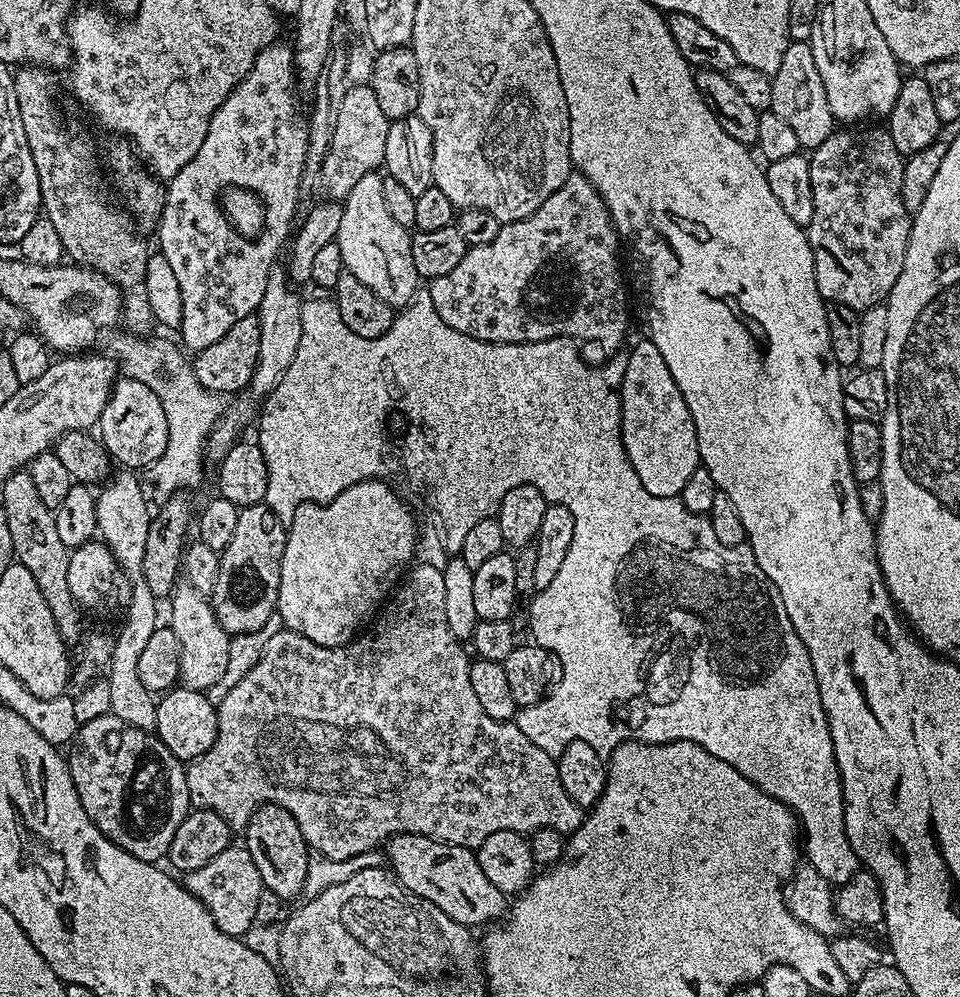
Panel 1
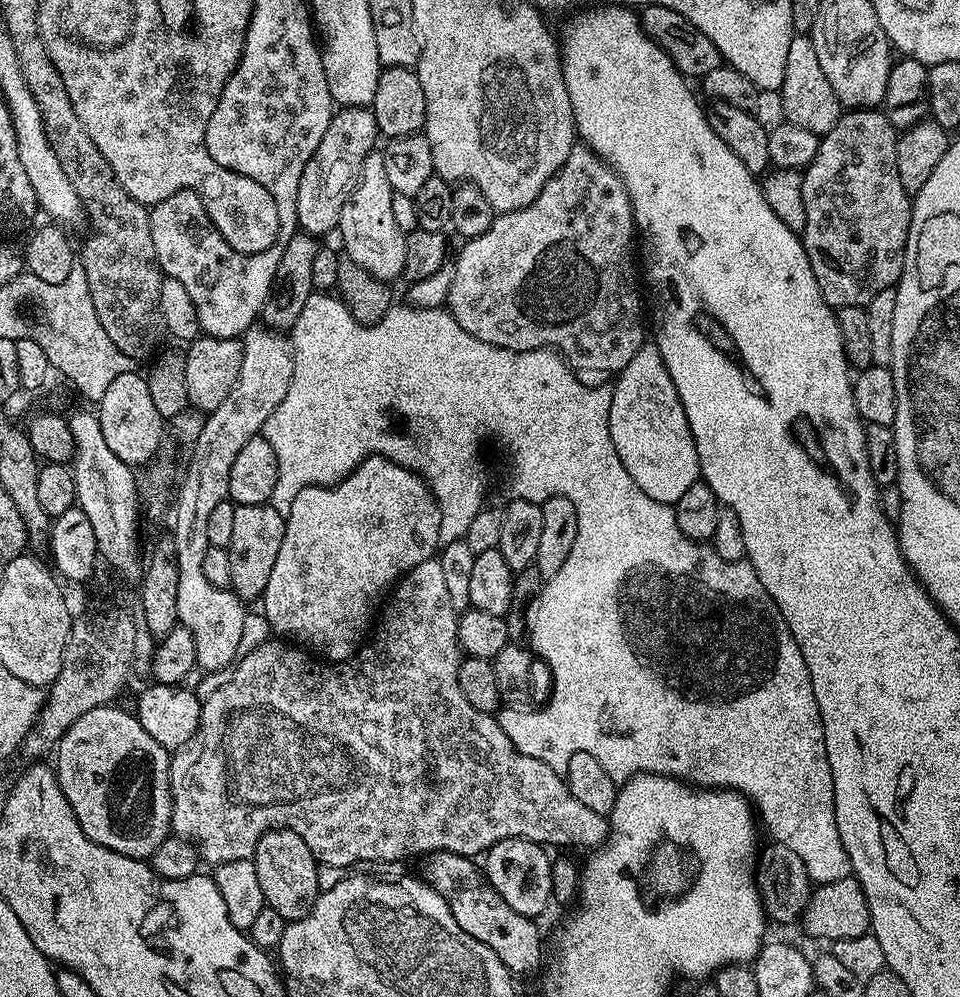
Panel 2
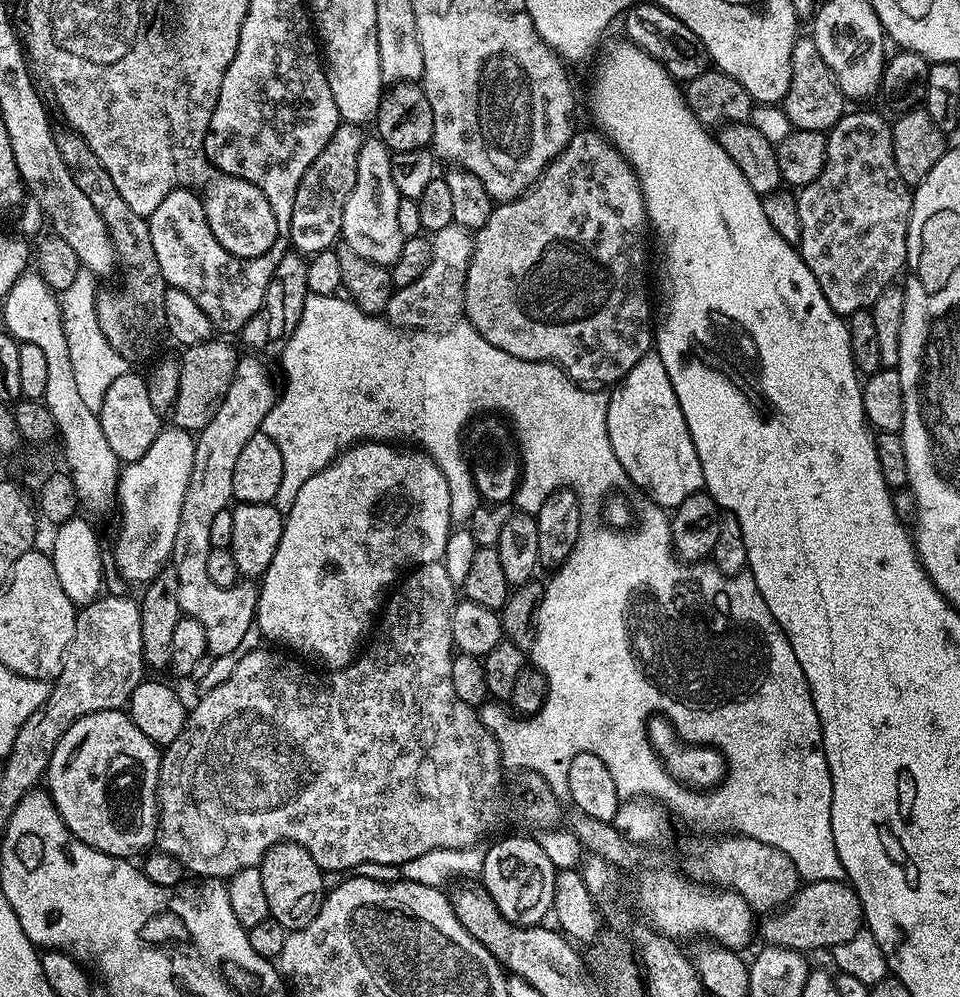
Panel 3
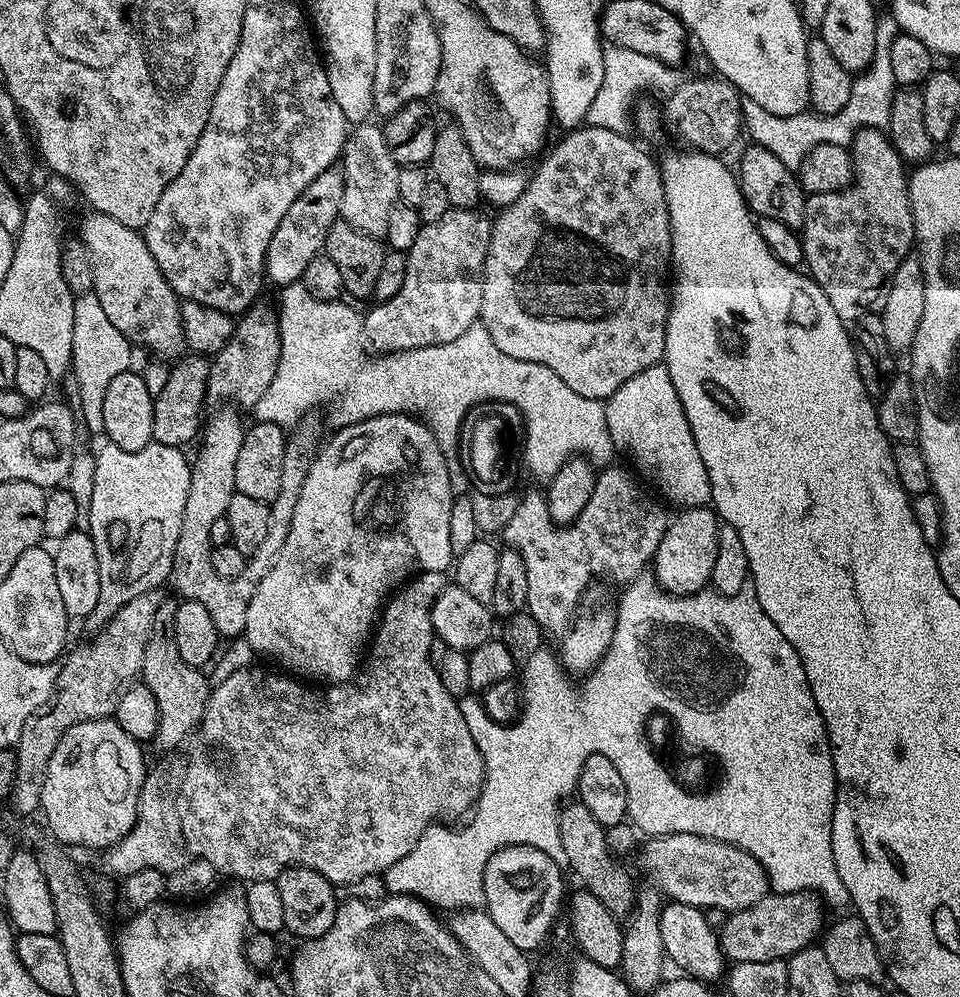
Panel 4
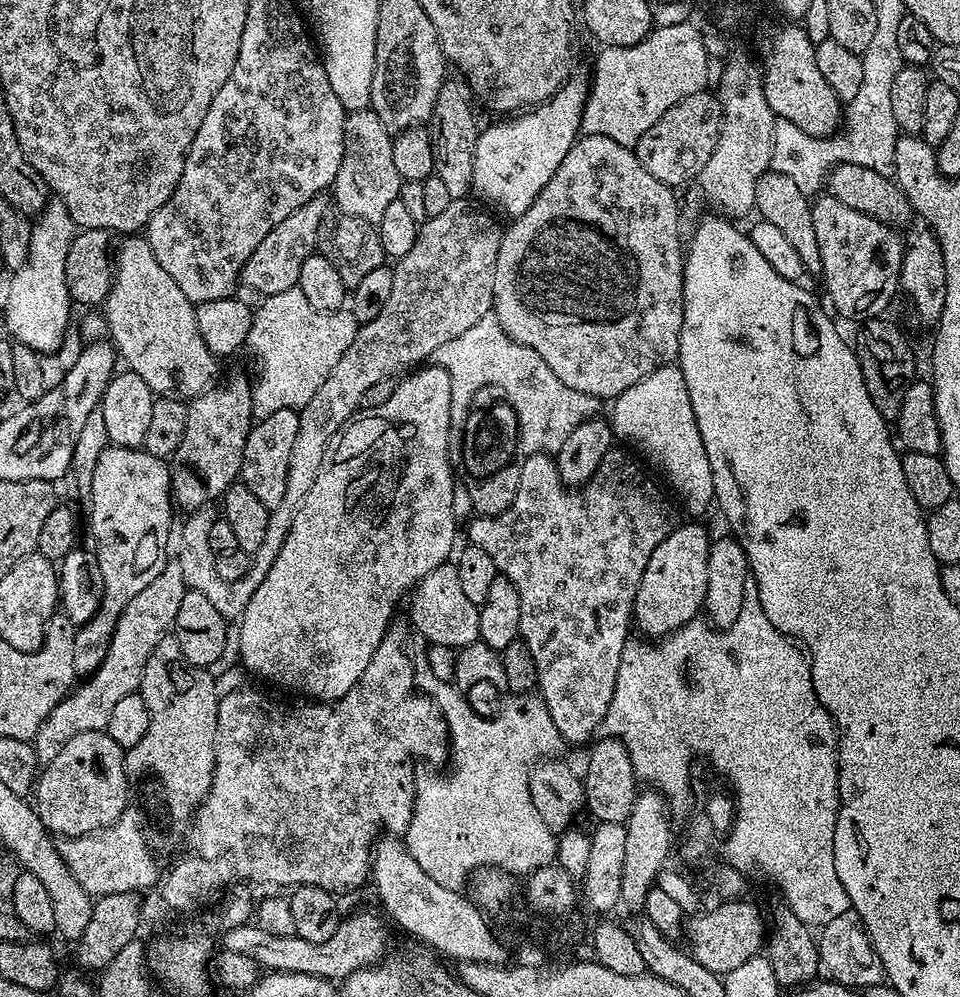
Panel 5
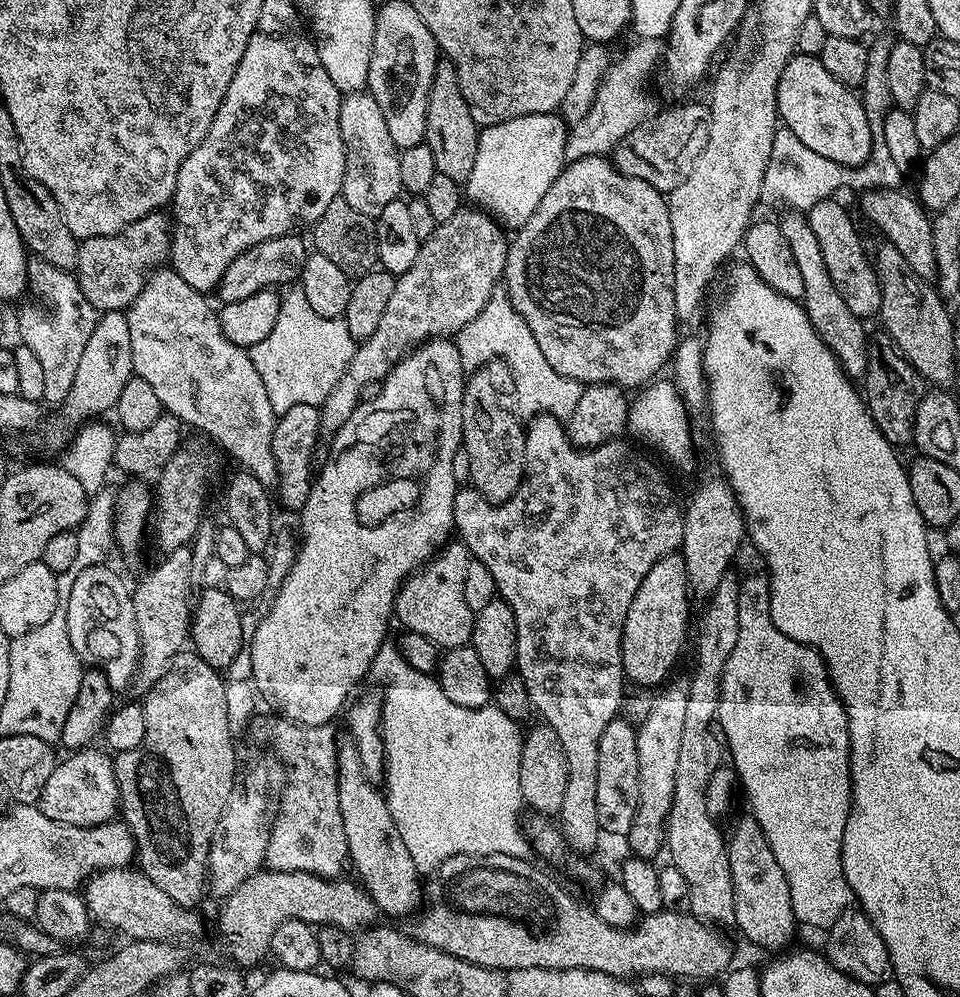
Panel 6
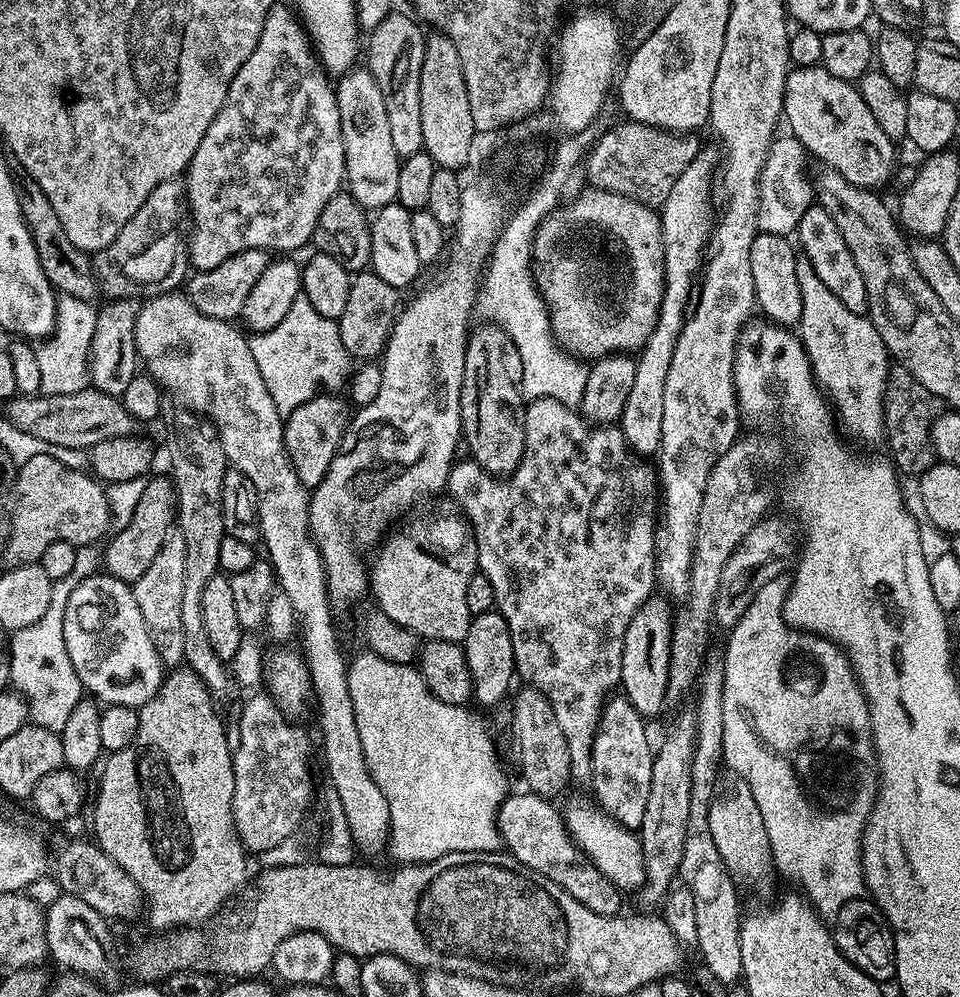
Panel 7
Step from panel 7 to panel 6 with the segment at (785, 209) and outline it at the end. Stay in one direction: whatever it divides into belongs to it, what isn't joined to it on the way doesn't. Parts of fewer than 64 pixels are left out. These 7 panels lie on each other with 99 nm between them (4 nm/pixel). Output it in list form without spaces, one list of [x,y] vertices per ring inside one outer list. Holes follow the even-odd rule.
[[[880,40],[868,49],[868,69],[862,85],[862,99],[866,118],[870,122],[872,131],[872,152],[863,164],[856,168],[847,168],[845,164],[830,162],[830,158],[822,158],[822,154],[814,154],[810,146],[802,146],[798,138],[789,128],[777,127],[774,134],[774,146],[770,150],[770,162],[766,166],[766,178],[762,193],[765,201],[772,204],[785,204],[785,209],[807,213],[809,208],[818,206],[818,202],[835,197],[839,188],[853,188],[856,194],[869,192],[872,188],[900,188],[900,176],[902,170],[898,167],[894,158],[890,158],[890,150],[886,150],[882,122],[888,112],[892,99],[890,98],[890,86],[886,86],[886,62],[890,58],[892,44],[889,41]]]

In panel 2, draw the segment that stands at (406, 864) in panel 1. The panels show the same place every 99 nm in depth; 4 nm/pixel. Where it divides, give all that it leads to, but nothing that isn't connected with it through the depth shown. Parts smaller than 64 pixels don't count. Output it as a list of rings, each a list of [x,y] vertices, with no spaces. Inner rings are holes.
[[[433,852],[423,861],[422,879],[425,884],[432,885],[438,894],[442,894],[446,906],[450,906],[450,914],[454,914],[454,922],[458,922],[458,926],[462,926],[470,938],[478,938],[482,946],[490,946],[490,950],[498,954],[509,972],[519,974],[532,972],[536,967],[539,969],[540,959],[544,956],[544,944],[540,941],[537,921],[510,910],[502,894],[494,890],[481,865],[479,868],[476,863],[475,859],[457,852]]]

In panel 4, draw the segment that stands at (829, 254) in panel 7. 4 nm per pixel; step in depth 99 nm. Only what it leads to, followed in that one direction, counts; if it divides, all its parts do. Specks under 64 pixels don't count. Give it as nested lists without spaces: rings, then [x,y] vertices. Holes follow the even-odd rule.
[[[878,128],[860,129],[852,139],[850,151],[854,177],[852,183],[840,192],[809,195],[802,229],[807,275],[812,277],[822,294],[830,298],[834,314],[838,314],[838,318],[845,322],[855,322],[866,314],[880,313],[884,309],[894,270],[898,270],[898,266],[902,266],[904,259],[913,251],[916,239],[916,223],[908,197],[910,176],[904,161],[888,139],[887,131]]]

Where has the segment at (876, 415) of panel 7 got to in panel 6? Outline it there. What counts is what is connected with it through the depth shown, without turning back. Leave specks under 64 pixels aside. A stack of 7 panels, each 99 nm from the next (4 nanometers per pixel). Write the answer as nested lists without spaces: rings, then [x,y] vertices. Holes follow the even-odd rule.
[[[791,210],[783,214],[785,216],[779,217],[778,223],[782,234],[786,237],[787,244],[790,245],[790,251],[794,254],[798,270],[802,274],[802,290],[804,291],[802,303],[806,314],[814,330],[822,338],[822,342],[836,355],[836,360],[840,363],[844,373],[850,378],[863,377],[866,370],[869,341],[869,337],[864,336],[865,321],[859,316],[850,314],[850,309],[846,307],[846,302],[842,302],[830,274],[826,274],[826,261],[822,258],[822,246],[818,246],[818,238],[815,237],[814,230],[810,230],[807,219],[801,213]]]

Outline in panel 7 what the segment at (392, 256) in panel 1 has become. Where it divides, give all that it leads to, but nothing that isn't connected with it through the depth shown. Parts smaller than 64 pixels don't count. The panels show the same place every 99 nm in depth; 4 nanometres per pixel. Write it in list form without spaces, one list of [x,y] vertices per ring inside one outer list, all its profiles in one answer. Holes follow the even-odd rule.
[[[356,66],[335,81],[338,118],[344,147],[344,179],[347,191],[365,210],[375,210],[393,203],[398,194],[398,170],[401,156],[394,150],[390,125],[386,119],[386,102],[378,82],[367,67]]]

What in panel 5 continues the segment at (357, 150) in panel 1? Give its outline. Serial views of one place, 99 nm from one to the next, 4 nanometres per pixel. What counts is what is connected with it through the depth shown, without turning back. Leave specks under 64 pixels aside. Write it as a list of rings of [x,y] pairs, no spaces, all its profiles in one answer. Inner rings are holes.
[[[321,194],[298,206],[298,210],[290,214],[290,218],[282,218],[282,222],[278,222],[278,226],[274,226],[274,230],[270,230],[270,234],[266,234],[262,242],[258,242],[258,250],[254,250],[254,254],[246,258],[246,266],[242,266],[240,271],[240,284],[252,292],[260,292],[261,297],[282,294],[282,290],[295,288],[298,273],[302,271],[302,262],[306,262],[306,258],[317,251],[318,230],[329,212],[329,197]]]

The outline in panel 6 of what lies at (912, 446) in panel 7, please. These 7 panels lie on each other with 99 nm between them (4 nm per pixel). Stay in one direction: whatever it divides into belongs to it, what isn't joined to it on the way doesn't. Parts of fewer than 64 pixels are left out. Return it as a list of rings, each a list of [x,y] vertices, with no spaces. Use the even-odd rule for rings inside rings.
[[[880,330],[868,341],[868,357],[866,370],[862,377],[862,395],[868,406],[868,413],[874,418],[878,430],[893,446],[912,444],[912,430],[914,410],[918,406],[920,397],[926,391],[926,381],[922,379],[910,366],[910,362],[897,350],[896,345],[887,332]]]

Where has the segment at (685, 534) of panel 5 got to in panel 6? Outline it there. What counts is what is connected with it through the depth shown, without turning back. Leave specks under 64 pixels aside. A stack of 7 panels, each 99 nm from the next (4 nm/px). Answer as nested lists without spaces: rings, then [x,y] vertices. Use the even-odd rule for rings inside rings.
[[[669,553],[650,568],[635,591],[623,624],[622,660],[625,679],[640,686],[661,685],[677,660],[686,630],[690,589],[683,557]]]

